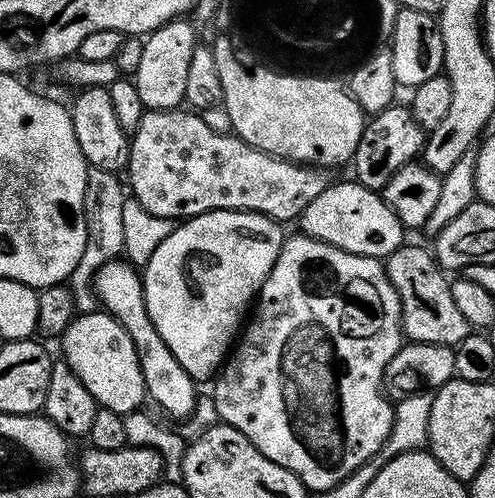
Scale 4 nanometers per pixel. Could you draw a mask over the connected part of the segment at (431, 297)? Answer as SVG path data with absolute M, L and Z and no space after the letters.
M406 242L398 250L394 250L394 254L390 254L383 261L386 274L390 278L390 282L394 286L394 290L400 299L400 326L403 335L414 344L446 344L454 346L458 342L462 342L462 338L466 338L469 334L469 326L466 317L458 310L458 305L454 303L454 294L452 293L452 285L445 269L436 263L435 255L431 251L428 252L424 248L412 242Z

